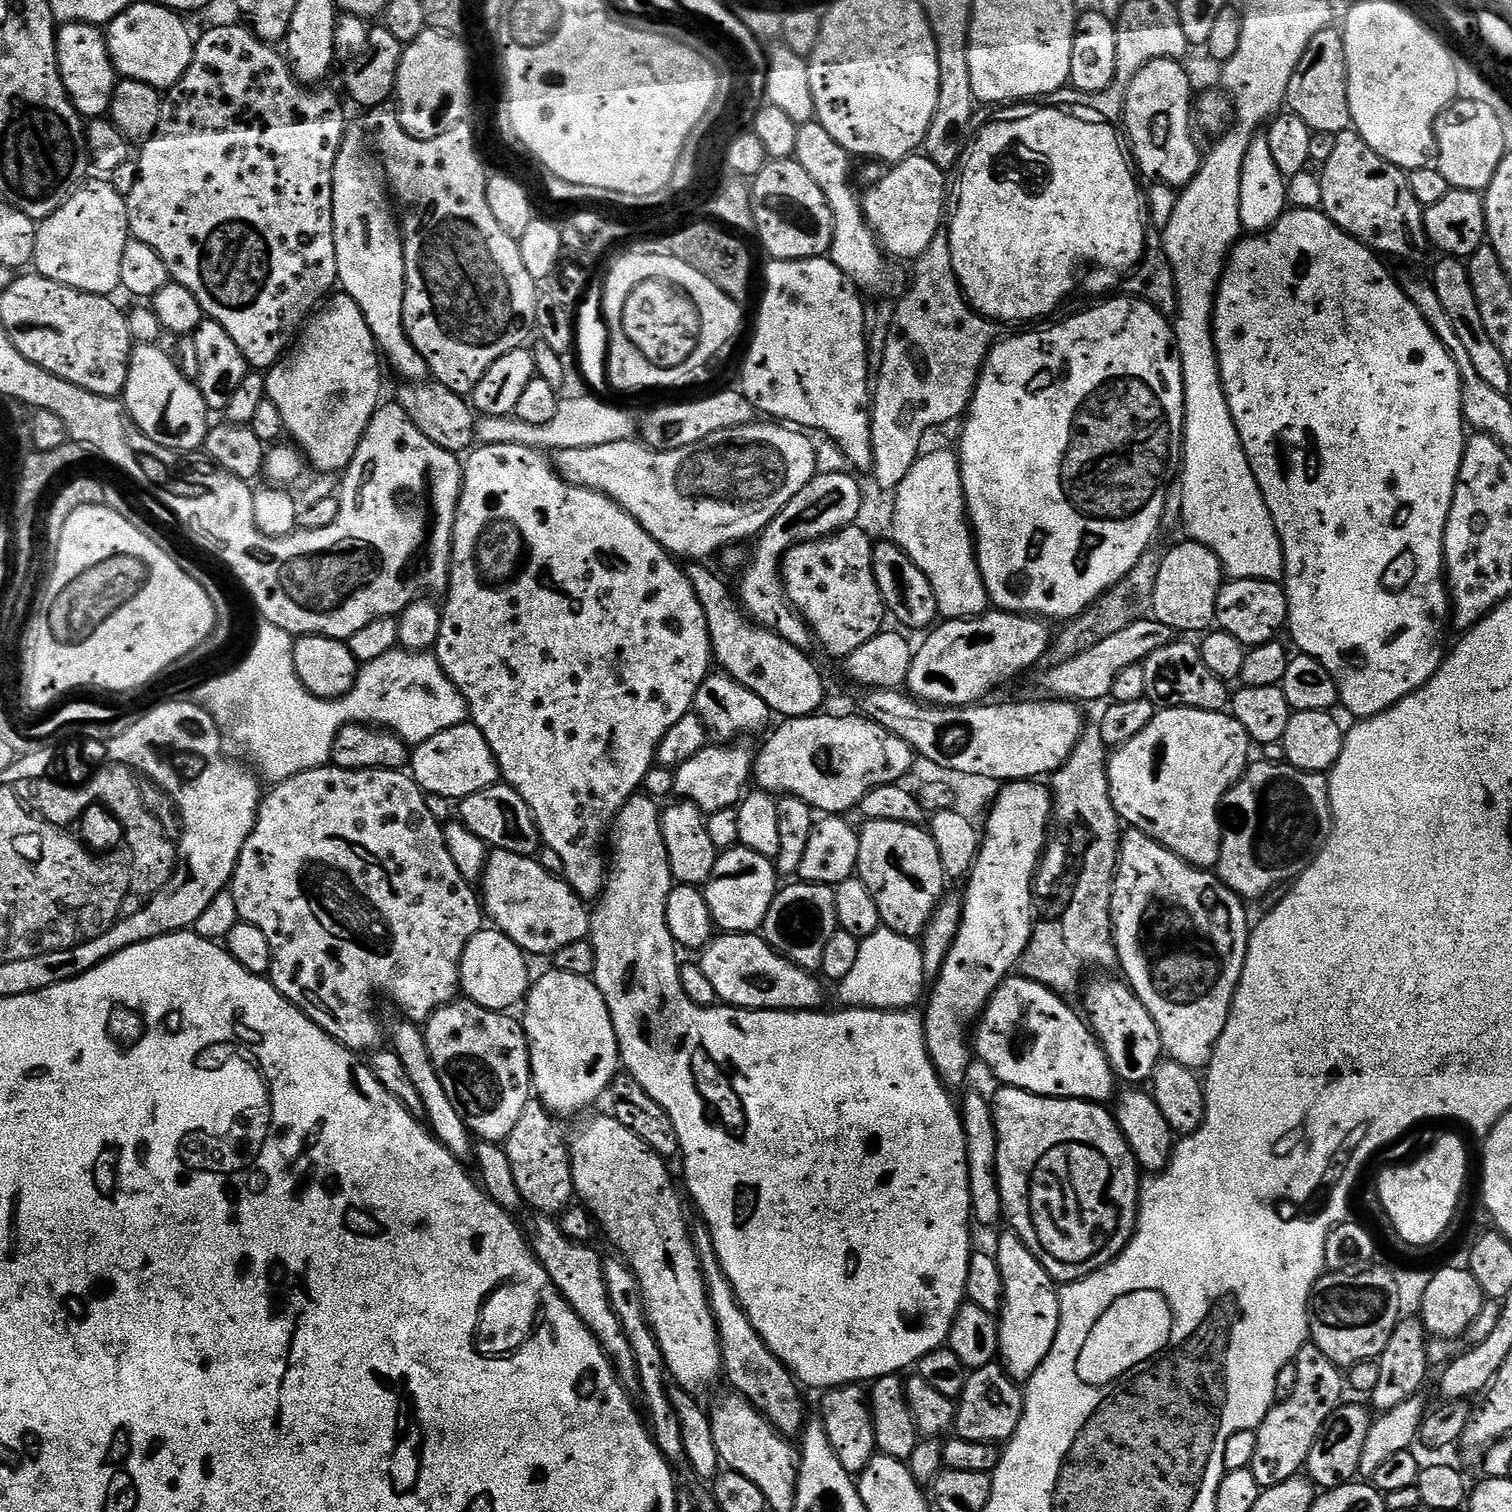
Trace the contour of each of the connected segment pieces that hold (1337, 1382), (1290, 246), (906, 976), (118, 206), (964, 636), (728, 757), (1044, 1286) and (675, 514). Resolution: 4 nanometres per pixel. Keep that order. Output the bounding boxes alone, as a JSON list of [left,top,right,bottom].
[[1252,1343,1346,1490],[1212,208,1466,718],[840,926,926,1011],[34,179,130,297],[907,610,1054,708],[673,742,754,814],[994,1230,1060,1382],[554,422,817,562]]

